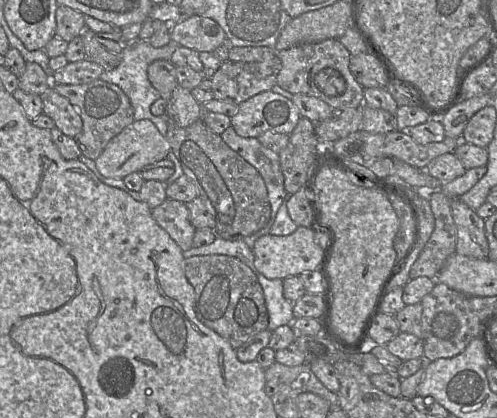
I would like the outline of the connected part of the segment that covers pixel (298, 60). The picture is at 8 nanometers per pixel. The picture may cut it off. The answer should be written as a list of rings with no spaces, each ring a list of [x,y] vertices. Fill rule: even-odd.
[[[338,39],[296,45],[277,51],[276,56],[282,63],[276,85],[284,90],[318,98],[335,110],[361,108],[364,105],[364,88],[351,74],[351,55]]]

